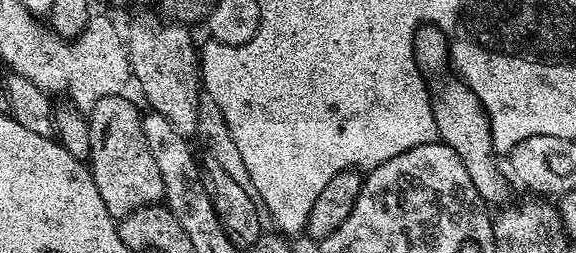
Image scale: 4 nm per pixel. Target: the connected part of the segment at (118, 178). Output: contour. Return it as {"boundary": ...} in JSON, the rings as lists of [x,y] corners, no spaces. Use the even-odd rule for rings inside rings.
{"boundary":[[[125,95],[104,97],[87,111],[90,129],[90,155],[87,164],[95,187],[99,187],[103,207],[107,207],[107,211],[115,219],[123,218],[144,205],[158,204],[165,196],[163,175],[159,175],[159,166],[155,164],[155,159],[151,159],[151,151],[147,151],[147,143],[141,130],[142,110],[137,110],[127,98]]]}

